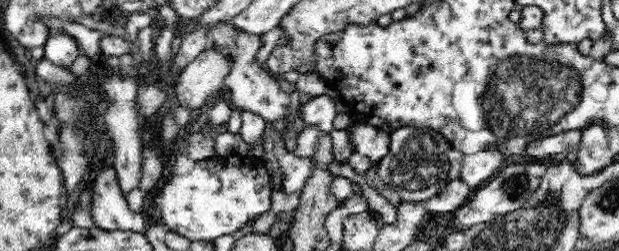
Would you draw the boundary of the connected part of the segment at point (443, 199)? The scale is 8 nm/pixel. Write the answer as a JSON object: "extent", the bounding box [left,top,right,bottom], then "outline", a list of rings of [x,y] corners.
{"extent":[425,178,470,214],"outline":[[[452,178],[442,186],[436,196],[426,200],[425,208],[430,212],[448,214],[464,206],[470,197],[470,187],[461,178]]]}

